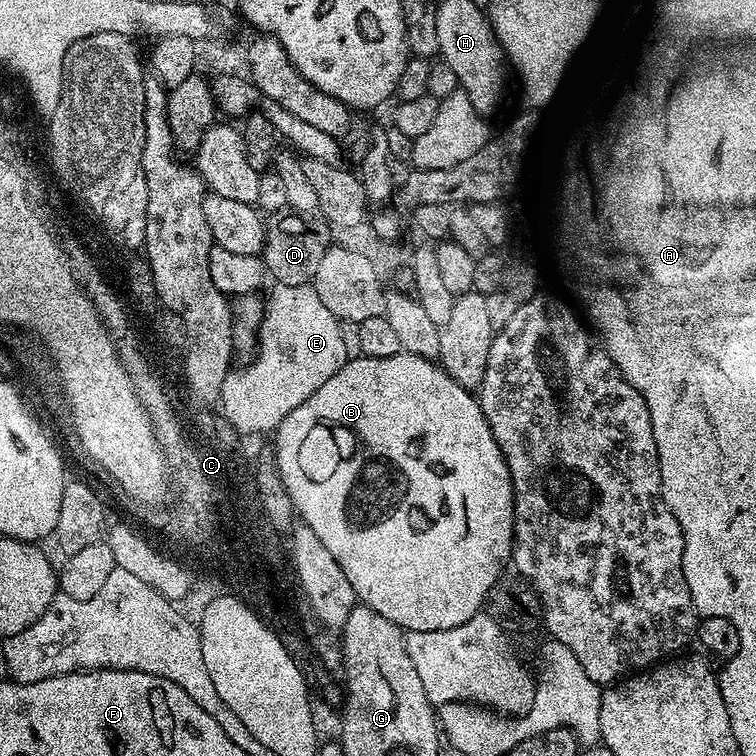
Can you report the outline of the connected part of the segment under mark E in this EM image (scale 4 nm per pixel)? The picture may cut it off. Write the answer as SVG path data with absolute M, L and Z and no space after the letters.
M276 284L273 289L257 332L253 362L244 370L230 370L220 391L218 404L223 419L244 433L265 435L275 431L290 414L294 402L310 398L350 356L341 323L322 304L311 284Z

